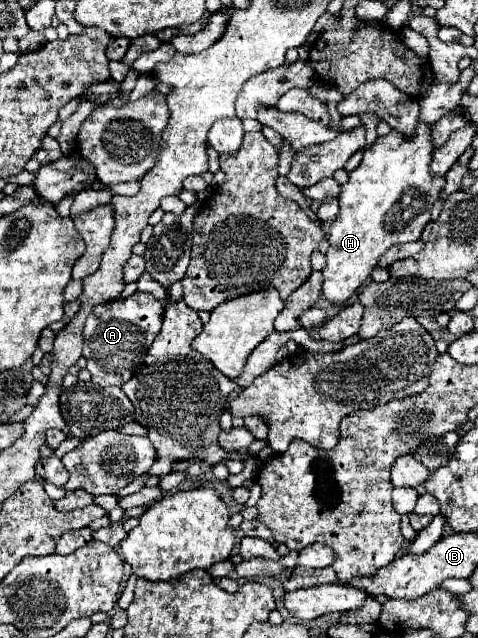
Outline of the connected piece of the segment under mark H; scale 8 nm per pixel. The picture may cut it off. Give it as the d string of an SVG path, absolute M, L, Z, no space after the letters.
M418 122L418 130L412 138L392 130L386 136L378 136L376 142L368 148L364 148L364 158L358 168L350 172L350 178L346 184L342 184L340 190L340 212L336 220L330 226L328 232L328 254L326 254L326 270L322 272L324 276L324 286L322 294L334 302L334 304L344 304L372 274L378 258L394 244L404 244L404 242L414 242L420 238L424 226L430 222L430 210L432 204L438 200L446 180L444 176L436 176L430 172L430 162L432 162L432 138L430 138L432 124Z

